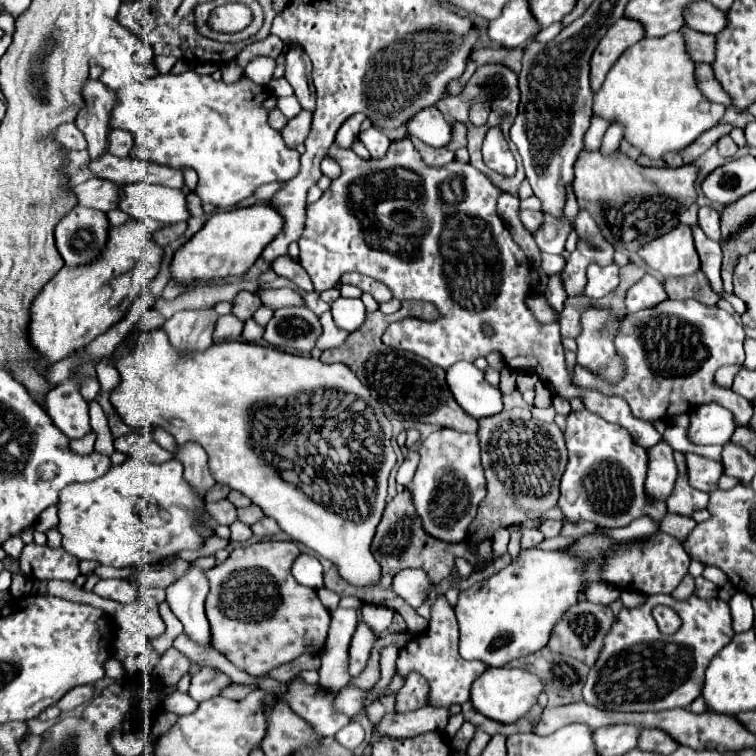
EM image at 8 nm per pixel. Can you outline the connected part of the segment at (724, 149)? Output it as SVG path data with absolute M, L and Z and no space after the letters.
M724 135L716 145L718 145L718 153L720 153L722 157L732 157L732 155L738 151L738 147L736 147L736 143L730 139L730 135Z

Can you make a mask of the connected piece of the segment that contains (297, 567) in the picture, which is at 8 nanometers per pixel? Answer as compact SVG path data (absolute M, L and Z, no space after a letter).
M302 553L294 565L292 565L292 575L298 583L312 589L319 589L324 585L324 571L320 561L312 555Z

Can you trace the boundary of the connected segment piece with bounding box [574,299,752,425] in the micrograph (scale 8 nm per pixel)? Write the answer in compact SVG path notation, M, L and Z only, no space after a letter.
M668 299L654 309L628 313L622 321L620 333L616 335L616 349L626 361L626 377L620 383L610 385L600 381L598 375L588 373L584 367L580 369L580 365L574 369L574 381L580 389L598 389L604 395L624 397L636 419L668 419L716 401L734 413L738 425L748 425L752 405L746 397L714 383L716 369L728 363L744 363L744 339L742 325L720 307L708 307L696 299Z

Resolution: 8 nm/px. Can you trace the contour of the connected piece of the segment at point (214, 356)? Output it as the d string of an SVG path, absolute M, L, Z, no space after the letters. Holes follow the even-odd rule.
M138 329L132 331L124 337L122 343L116 345L114 353L112 353L112 361L114 367L120 373L120 383L112 389L110 393L110 403L114 405L116 413L120 415L120 419L133 429L142 429L145 432L151 431L154 427L160 427L164 431L168 431L178 445L186 443L186 441L194 441L198 445L204 447L204 451L210 457L210 471L214 475L214 479L218 483L226 483L232 489L244 493L246 497L252 499L254 505L258 505L266 517L276 519L278 527L296 543L302 543L310 549L314 549L316 553L320 553L322 557L330 559L338 571L340 577L346 579L350 585L356 587L364 587L364 585L376 585L380 579L380 565L376 563L372 551L370 551L370 543L372 537L376 533L376 525L380 523L384 505L386 505L386 487L388 487L388 473L390 469L396 465L396 455L392 451L392 425L390 421L384 417L380 405L368 395L368 389L360 383L360 379L342 363L334 363L334 365L326 365L320 359L314 357L302 357L302 355L290 355L284 353L276 347L264 347L264 345L254 345L254 343L246 343L246 341L222 341L222 343L214 343L210 349L200 351L200 353L188 353L188 355L176 355L172 343L168 341L168 335L164 333L164 329ZM294 403L302 409L298 409L296 413L292 411Z

